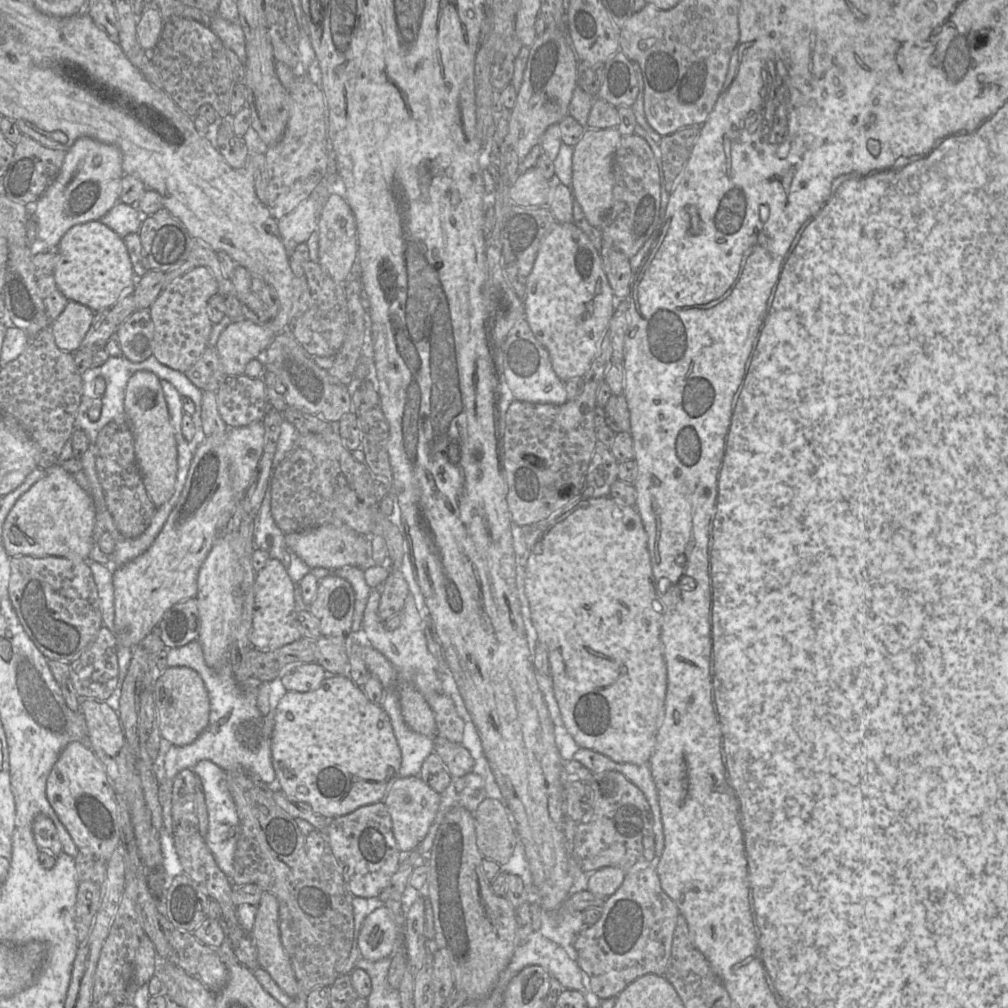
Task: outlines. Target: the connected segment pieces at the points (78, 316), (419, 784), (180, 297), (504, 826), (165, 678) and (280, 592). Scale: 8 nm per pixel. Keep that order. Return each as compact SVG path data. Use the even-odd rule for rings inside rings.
M69 300L63 312L49 327L56 346L65 352L76 352L91 326L93 317L94 312L89 307Z
M420 776L398 777L390 786L384 803L392 819L392 830L400 851L410 852L424 839L436 816L440 794Z
M203 266L196 267L167 285L149 308L154 327L152 356L161 364L186 372L208 346L213 324L209 320L209 299L217 293L217 281Z
M485 798L473 815L477 846L483 857L506 863L514 851L515 838L504 806L494 798Z
M167 666L157 673L152 692L161 737L172 746L186 746L194 742L207 727L210 713L208 693L200 675L186 666Z
M270 558L266 565L256 572L253 584L253 619L249 633L252 647L275 650L302 638L294 601L295 586L278 559Z

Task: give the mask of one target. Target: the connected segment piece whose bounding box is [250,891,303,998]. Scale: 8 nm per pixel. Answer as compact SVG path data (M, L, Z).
M264 891L257 906L250 937L256 946L259 966L266 970L276 984L290 997L302 997L290 959L285 952L279 930L279 903L270 892Z

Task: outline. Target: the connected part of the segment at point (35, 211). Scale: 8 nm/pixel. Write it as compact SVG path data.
M89 137L78 138L66 151L58 175L31 206L32 217L37 224L37 240L31 246L32 255L55 250L71 227L101 219L115 203L120 202L123 175L122 153L119 148Z

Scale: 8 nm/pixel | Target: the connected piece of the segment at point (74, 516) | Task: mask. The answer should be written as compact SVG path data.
M59 463L44 470L45 475L18 498L4 521L2 540L6 553L10 558L58 556L73 562L86 561L96 515L92 496Z

